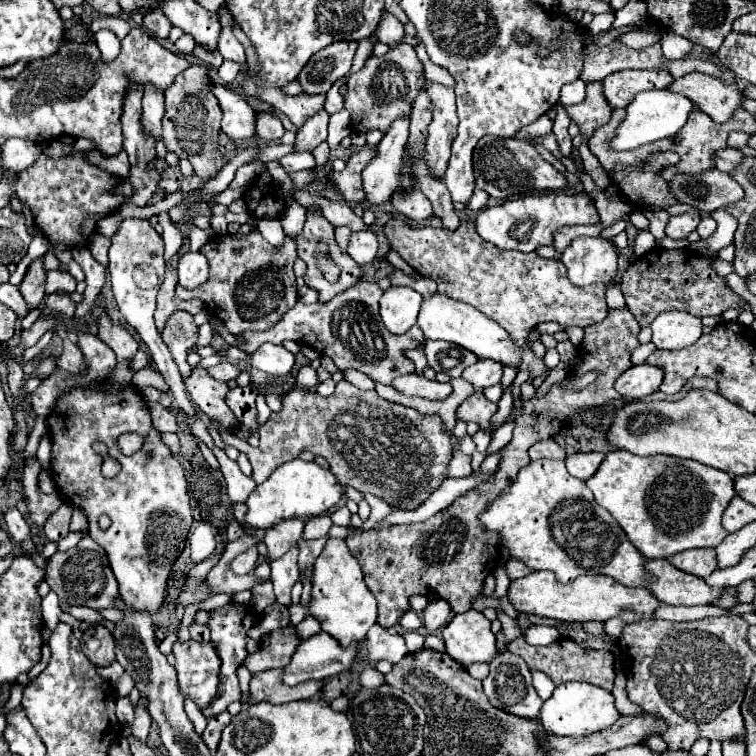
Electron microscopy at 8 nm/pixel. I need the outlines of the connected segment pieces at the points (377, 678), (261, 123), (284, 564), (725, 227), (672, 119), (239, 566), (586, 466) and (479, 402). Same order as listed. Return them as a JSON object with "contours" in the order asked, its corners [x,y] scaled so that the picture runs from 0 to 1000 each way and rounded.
{"contours":[[[[484,884],[484,886],[479,889],[479,894],[476,894],[476,905],[479,905],[481,910],[495,910],[495,907],[508,905],[508,894],[505,894],[497,884]]],[[[344,148],[339,156],[339,175],[352,188],[368,188],[378,172],[368,156],[362,156],[360,151]]],[[[389,722],[373,738],[354,743],[360,751],[360,772],[362,772],[362,783],[365,783],[365,796],[370,796],[376,802],[384,802],[384,780],[397,765],[392,741],[394,741],[394,725]]],[[[958,275],[944,278],[939,286],[950,294],[947,307],[944,307],[934,320],[921,320],[921,323],[915,323],[915,328],[921,328],[921,325],[937,325],[937,328],[942,328],[942,331],[950,333],[952,328],[968,323],[968,315],[971,315],[971,307],[974,307],[974,296],[976,296],[976,294],[971,294],[971,286],[968,286],[968,283],[960,283]]],[[[857,119],[857,122],[847,122],[839,127],[839,132],[828,140],[828,153],[820,161],[820,167],[815,169],[812,180],[804,185],[807,198],[839,198],[844,193],[860,190],[865,185],[873,183],[886,183],[892,180],[910,159],[910,148],[915,146],[915,135],[910,130],[905,130],[902,124],[892,124],[884,119]]],[[[331,722],[325,730],[320,730],[317,735],[310,738],[310,743],[304,746],[304,751],[310,754],[310,759],[331,759],[336,757],[339,746],[341,746],[341,725]]],[[[765,598],[765,601],[754,601],[749,606],[749,619],[757,630],[775,635],[791,622],[796,608],[799,608],[799,601],[794,601],[794,598],[775,598],[775,601]]],[[[627,519],[619,524],[603,542],[608,556],[627,556],[638,569],[648,563],[648,550],[656,545],[656,534],[651,534],[638,519]]]]}

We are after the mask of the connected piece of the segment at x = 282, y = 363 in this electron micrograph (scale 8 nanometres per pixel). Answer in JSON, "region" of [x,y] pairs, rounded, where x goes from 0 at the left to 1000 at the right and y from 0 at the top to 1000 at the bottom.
{"region":[[[347,455],[331,476],[331,484],[357,495],[357,497],[378,497],[389,484],[389,468],[381,466],[376,458],[365,455]]]}

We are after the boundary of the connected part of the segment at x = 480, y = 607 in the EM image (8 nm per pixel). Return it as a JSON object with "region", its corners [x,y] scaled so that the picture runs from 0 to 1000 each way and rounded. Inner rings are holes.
{"region":[[[635,786],[626,792],[624,804],[636,810],[643,804],[652,804],[656,808],[664,806],[669,812],[672,812],[672,815],[677,815],[677,817],[683,817],[683,815],[685,815],[685,810],[675,802],[675,796],[669,794],[669,788],[663,792],[656,792],[652,790],[644,791]]]}

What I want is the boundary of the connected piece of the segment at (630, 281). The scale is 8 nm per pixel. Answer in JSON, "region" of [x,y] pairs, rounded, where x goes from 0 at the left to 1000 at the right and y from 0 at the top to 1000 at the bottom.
{"region":[[[865,328],[857,336],[852,336],[841,349],[833,349],[820,370],[828,405],[847,431],[860,431],[865,421],[881,410],[899,410],[931,421],[931,418],[952,418],[963,407],[976,407],[979,429],[992,431],[997,426],[992,402],[984,399],[984,394],[976,392],[968,381],[963,381],[958,368],[952,368],[939,354],[939,349],[918,331]]]}

